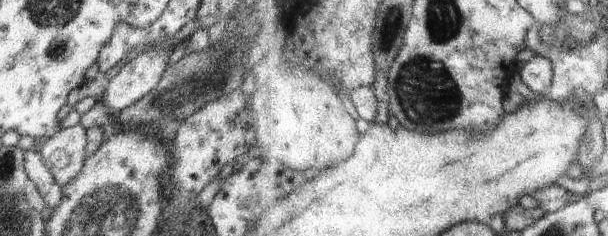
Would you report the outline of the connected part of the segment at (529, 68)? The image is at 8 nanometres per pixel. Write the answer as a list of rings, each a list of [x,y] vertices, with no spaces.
[[[538,54],[525,65],[521,74],[530,89],[548,97],[555,81],[555,65],[549,58]]]

